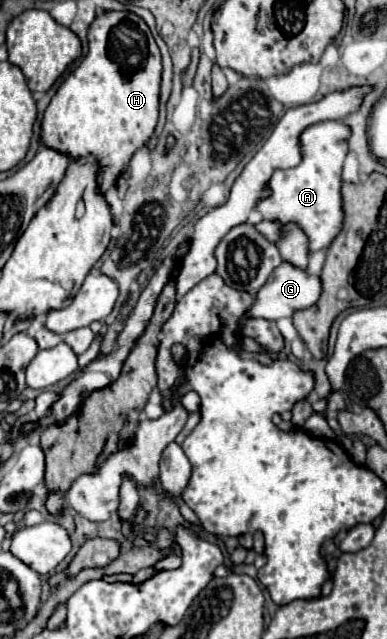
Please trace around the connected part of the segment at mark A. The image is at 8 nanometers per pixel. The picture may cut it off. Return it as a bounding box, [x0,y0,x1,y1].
[258,121,352,251]

